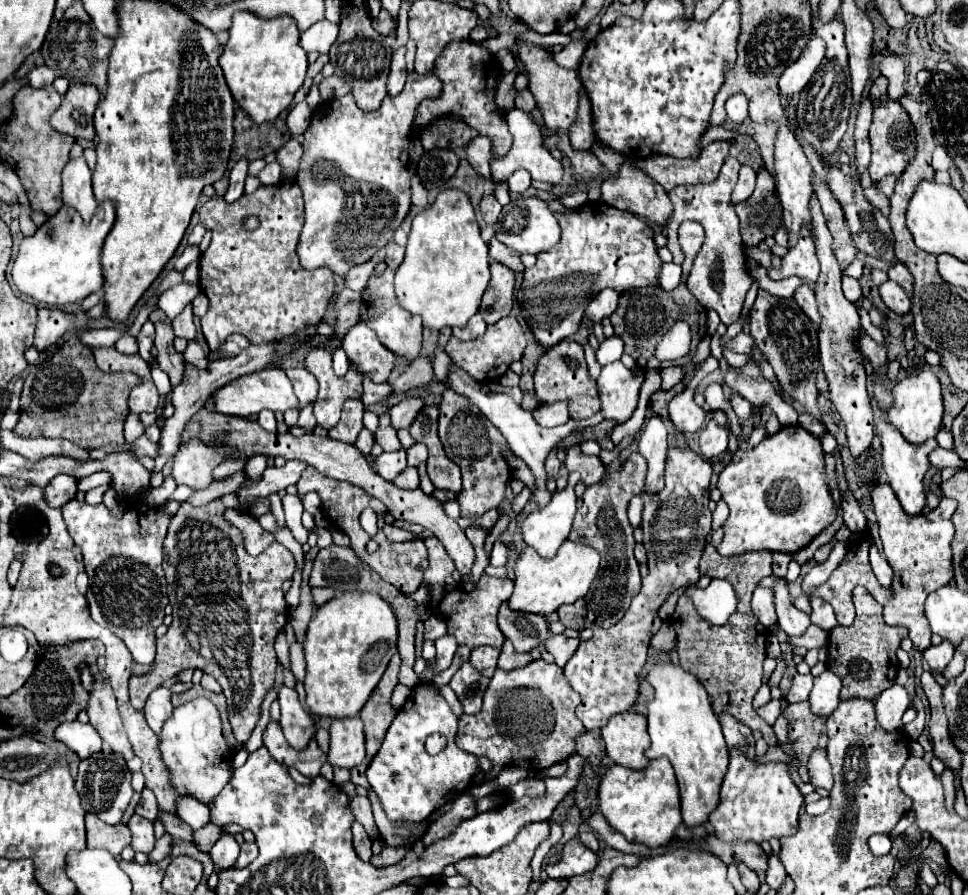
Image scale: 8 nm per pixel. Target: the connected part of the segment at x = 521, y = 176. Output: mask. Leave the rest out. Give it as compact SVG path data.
M518 169L510 179L508 179L508 185L512 191L518 191L518 193L524 193L528 187L530 187L530 173L526 169Z

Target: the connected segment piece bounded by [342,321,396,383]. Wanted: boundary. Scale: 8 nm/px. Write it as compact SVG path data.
M364 321L352 327L342 339L342 347L350 363L356 363L374 383L384 383L396 363L396 355L378 341L376 333Z

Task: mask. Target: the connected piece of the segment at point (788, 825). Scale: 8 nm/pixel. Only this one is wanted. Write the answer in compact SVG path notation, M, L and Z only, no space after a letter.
M740 749L730 751L730 769L722 785L722 801L710 815L716 837L720 841L754 841L761 844L772 838L796 833L798 813L804 803L804 795L790 779L786 763L756 763Z

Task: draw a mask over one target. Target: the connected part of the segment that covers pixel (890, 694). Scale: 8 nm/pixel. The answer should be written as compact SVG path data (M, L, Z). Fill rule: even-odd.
M892 685L890 689L882 691L876 699L876 719L884 731L900 731L902 729L902 715L910 707L912 699L902 685Z

